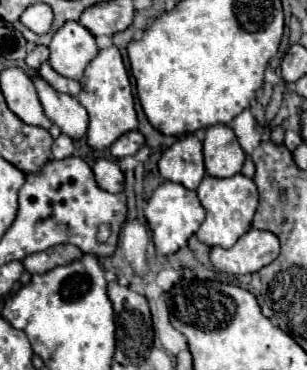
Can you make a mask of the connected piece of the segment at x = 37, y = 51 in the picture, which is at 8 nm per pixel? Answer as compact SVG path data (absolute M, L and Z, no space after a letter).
M36 46L28 56L26 56L26 64L32 68L38 68L42 62L48 60L48 48L46 46Z

